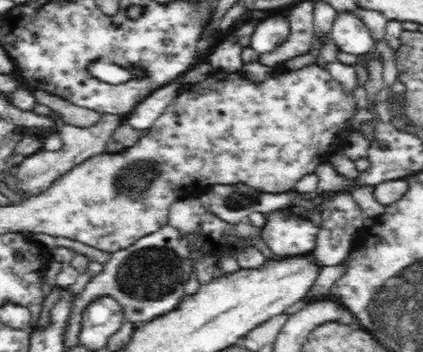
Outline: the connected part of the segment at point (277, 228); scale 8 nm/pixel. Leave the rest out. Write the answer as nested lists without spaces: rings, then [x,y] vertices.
[[[274,210],[266,217],[261,238],[274,254],[282,259],[301,258],[310,255],[316,246],[319,227],[310,219],[288,214],[290,210]]]

